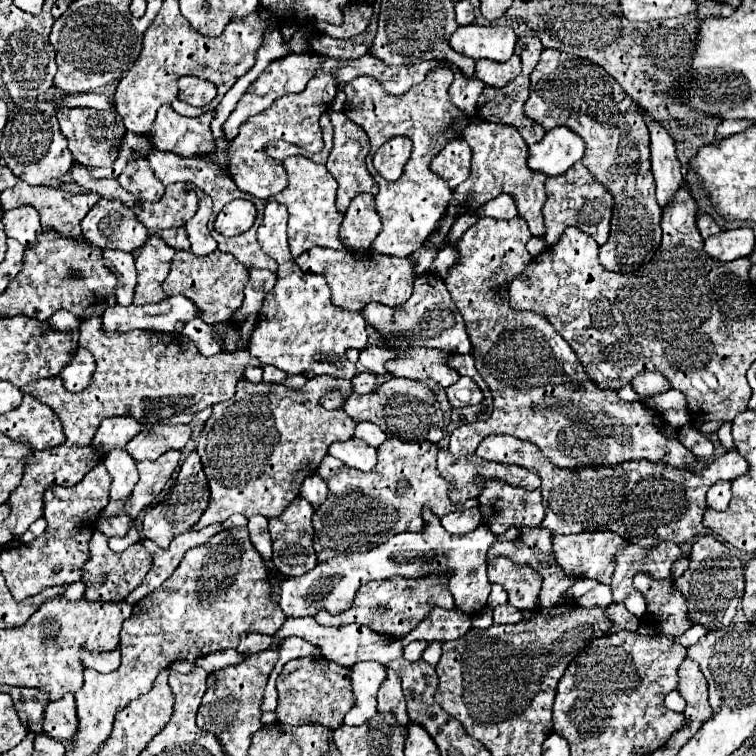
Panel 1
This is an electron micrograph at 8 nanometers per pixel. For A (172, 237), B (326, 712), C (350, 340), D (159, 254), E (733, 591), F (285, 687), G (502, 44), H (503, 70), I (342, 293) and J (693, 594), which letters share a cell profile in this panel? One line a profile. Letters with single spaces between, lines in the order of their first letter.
A
B F
C
D
E J
G
H
I

